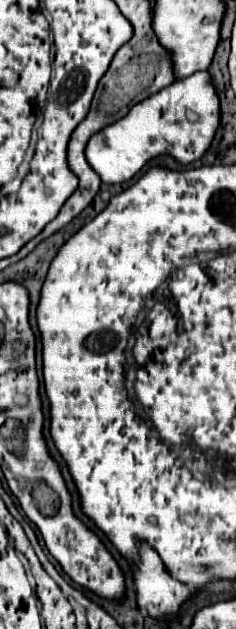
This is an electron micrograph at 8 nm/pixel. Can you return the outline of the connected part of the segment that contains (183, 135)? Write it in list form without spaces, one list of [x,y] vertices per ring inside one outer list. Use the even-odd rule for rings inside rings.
[[[208,71],[194,73],[182,81],[174,81],[158,95],[144,99],[130,109],[126,119],[98,131],[86,145],[86,161],[106,185],[130,181],[156,157],[172,157],[180,165],[188,165],[204,155],[220,125],[220,101]]]

